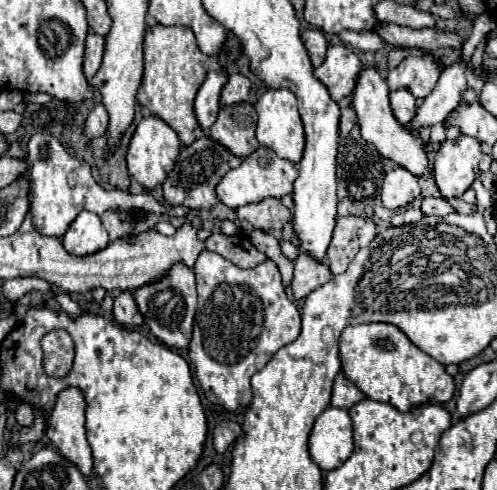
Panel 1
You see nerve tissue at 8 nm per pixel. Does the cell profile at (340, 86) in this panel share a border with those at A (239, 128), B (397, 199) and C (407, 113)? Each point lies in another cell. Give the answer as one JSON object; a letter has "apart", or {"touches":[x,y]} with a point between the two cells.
{"A":"apart","B":"apart","C":"apart"}

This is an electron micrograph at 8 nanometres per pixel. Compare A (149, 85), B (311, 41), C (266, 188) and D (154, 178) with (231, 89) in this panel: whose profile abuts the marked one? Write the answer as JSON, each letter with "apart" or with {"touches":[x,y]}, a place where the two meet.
{"A":"apart","B":"apart","C":"apart","D":"apart"}

